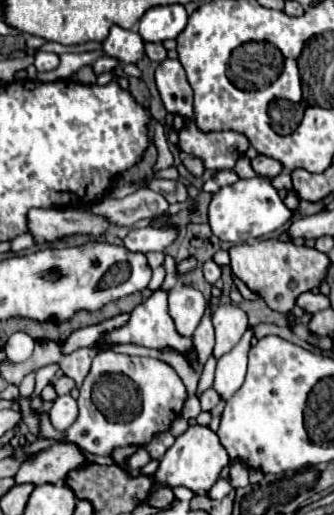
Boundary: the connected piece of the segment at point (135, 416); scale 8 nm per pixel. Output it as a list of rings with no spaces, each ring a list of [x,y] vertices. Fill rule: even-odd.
[[[101,351],[91,365],[79,389],[79,417],[67,431],[47,433],[47,415],[41,417],[41,435],[67,439],[81,445],[89,453],[109,455],[123,445],[145,445],[153,435],[167,431],[171,421],[181,413],[187,399],[187,389],[171,365],[153,357],[129,357],[113,351]],[[129,379],[137,389],[129,387]]]

